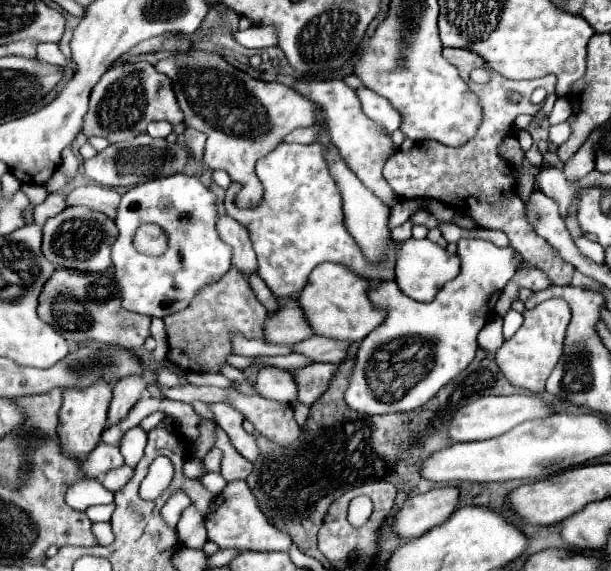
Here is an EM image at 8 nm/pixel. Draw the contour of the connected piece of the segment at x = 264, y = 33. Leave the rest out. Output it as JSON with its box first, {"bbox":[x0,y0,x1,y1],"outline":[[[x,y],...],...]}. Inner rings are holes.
{"bbox":[232,27,278,49],"outline":[[[250,27],[246,31],[232,33],[232,39],[248,49],[266,49],[266,47],[278,45],[274,27]]]}

